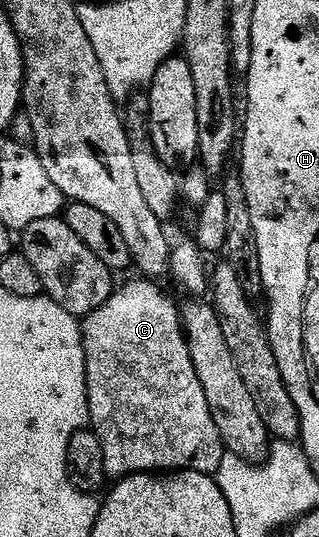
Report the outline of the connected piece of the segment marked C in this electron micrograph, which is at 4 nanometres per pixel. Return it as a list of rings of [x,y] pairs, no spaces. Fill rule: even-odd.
[[[138,278],[123,289],[112,291],[111,297],[97,310],[90,312],[82,321],[83,345],[85,346],[85,370],[87,371],[87,401],[89,402],[89,424],[95,437],[101,442],[101,450],[105,450],[105,470],[108,477],[122,478],[136,476],[139,472],[166,474],[168,472],[218,472],[225,449],[223,439],[217,430],[217,422],[213,422],[213,414],[209,410],[209,402],[205,398],[205,390],[201,390],[201,382],[197,379],[197,370],[193,370],[193,358],[189,358],[187,339],[183,337],[183,321],[181,308],[174,304],[151,278]]]

